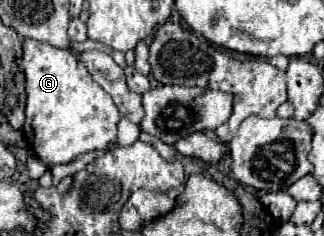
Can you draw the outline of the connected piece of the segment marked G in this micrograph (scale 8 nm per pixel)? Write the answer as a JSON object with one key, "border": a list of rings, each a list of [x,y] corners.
{"border":[[[24,39],[24,57],[20,61],[26,73],[26,123],[24,137],[32,151],[44,161],[46,175],[40,177],[42,187],[50,187],[50,165],[72,163],[78,155],[100,151],[110,141],[116,141],[116,125],[120,113],[112,97],[92,81],[86,67],[64,49],[54,49],[48,43]]]}

